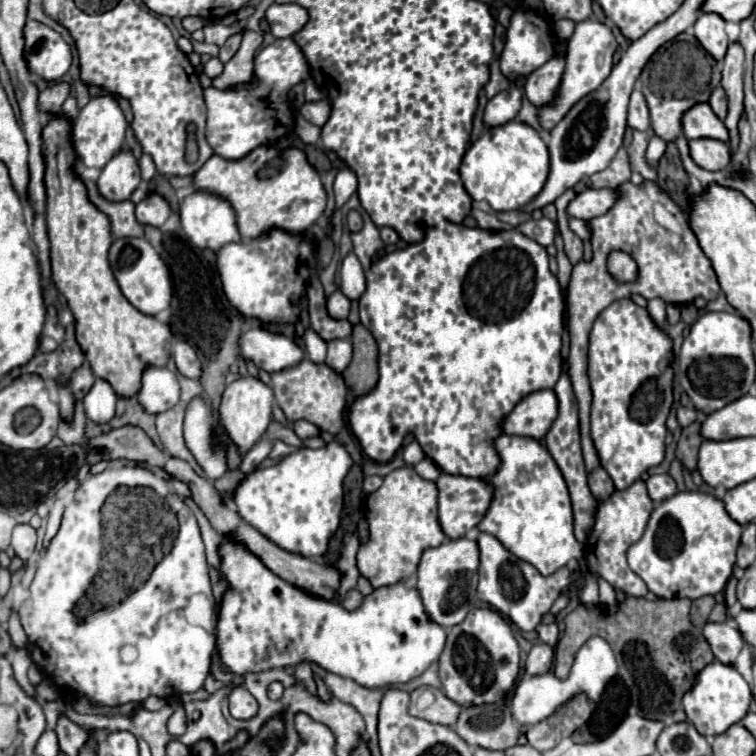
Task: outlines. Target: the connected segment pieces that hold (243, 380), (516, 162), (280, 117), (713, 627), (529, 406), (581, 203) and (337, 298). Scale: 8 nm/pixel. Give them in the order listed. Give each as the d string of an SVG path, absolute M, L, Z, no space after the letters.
M246 375L232 381L226 387L220 403L220 425L228 439L238 445L240 453L246 453L258 439L262 439L268 423L272 421L272 405L274 405L272 387L266 385L260 377Z
M508 121L490 127L470 145L464 155L460 175L474 201L488 201L494 211L512 211L528 205L542 191L550 173L548 147L534 127L522 121Z
M276 39L264 47L254 61L254 75L260 77L258 85L244 85L236 89L204 89L204 101L208 107L206 139L216 155L224 159L242 159L262 143L274 143L290 131L294 125L292 111L288 113L288 91L308 77L308 63L300 47L288 39Z
M706 623L704 637L710 643L716 659L724 665L734 665L736 657L744 649L742 633L728 623Z
M552 389L534 391L524 397L504 421L506 435L522 435L532 439L544 439L550 425L558 417L558 399Z
M586 189L578 193L566 207L568 217L576 217L582 221L590 221L592 217L598 217L606 213L614 201L618 199L618 193L614 189Z
M334 291L326 299L326 309L332 319L346 319L350 313L350 299L346 295L342 295L342 291Z

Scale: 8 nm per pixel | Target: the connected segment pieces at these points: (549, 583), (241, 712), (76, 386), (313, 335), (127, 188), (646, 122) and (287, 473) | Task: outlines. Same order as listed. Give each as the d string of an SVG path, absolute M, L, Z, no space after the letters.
M480 533L478 545L480 545L478 599L486 601L490 607L494 607L502 615L506 615L518 629L534 631L536 625L540 623L542 615L550 611L552 603L568 587L570 567L562 567L556 573L544 577L538 573L536 567L514 557L508 549L504 549L504 545L496 537L492 537L488 533Z
M236 685L230 695L228 695L228 703L230 703L230 715L234 719L250 719L256 715L258 711L258 703L256 699L248 693L246 687Z
M84 363L82 367L76 369L74 379L72 379L72 383L70 383L70 389L72 389L72 393L76 395L78 401L82 401L82 399L86 397L86 393L92 389L94 379L96 379L96 377L94 377L94 373L92 373L92 369L90 369L88 363Z
M312 329L304 331L304 349L310 361L322 363L326 359L326 341Z
M120 149L102 169L98 177L100 193L110 201L124 201L142 181L140 167L132 151Z
M634 89L632 95L630 95L630 105L628 105L628 125L632 129L638 129L638 131L648 131L650 127L650 115L648 115L648 105L646 105L646 99L644 95Z
M330 441L320 449L302 447L280 463L250 473L236 485L232 501L238 515L262 535L270 537L278 547L304 557L324 555L328 539L340 525L344 501L342 481L350 467L352 457L336 441Z

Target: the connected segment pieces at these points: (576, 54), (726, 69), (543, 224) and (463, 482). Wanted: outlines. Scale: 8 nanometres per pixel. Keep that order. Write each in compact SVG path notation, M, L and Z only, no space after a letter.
M586 19L586 21L576 23L576 31L568 41L566 71L564 71L564 77L562 77L562 83L560 83L558 97L556 97L556 101L552 105L538 109L542 127L546 131L550 131L566 115L566 111L576 101L580 101L586 93L590 93L590 91L598 89L598 85L602 85L602 81L612 71L612 55L614 55L616 47L618 47L618 43L616 43L616 39L612 35L612 29L608 25L604 25L604 23L596 21L596 19Z
M732 41L722 59L722 87L728 95L728 117L724 119L724 125L730 131L732 151L738 147L738 119L744 111L742 73L744 73L744 49L742 45L738 45L738 41Z
M542 217L538 221L530 219L530 221L522 223L522 225L518 225L518 229L520 229L522 235L526 235L526 237L538 241L540 245L548 247L548 245L554 243L554 235L558 231L558 225L554 221L550 221L550 219L546 219L546 217Z
M440 473L436 479L438 487L438 517L440 527L450 539L464 537L472 527L476 527L482 517L486 515L490 501L492 501L492 485L484 479L472 479L472 477L456 477L448 473Z

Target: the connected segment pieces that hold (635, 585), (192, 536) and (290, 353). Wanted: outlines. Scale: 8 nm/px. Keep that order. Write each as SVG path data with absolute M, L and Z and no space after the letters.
M636 481L624 491L614 491L606 501L598 505L596 523L584 547L588 571L606 579L616 591L622 591L628 597L646 597L648 593L646 583L628 567L626 551L632 543L636 543L642 537L650 513L652 513L652 501L646 493L644 481Z
M122 467L122 469L106 469L98 475L90 475L74 493L74 501L66 507L62 525L58 535L50 541L46 555L38 563L36 577L30 585L30 595L18 609L20 623L30 637L30 655L38 667L42 667L56 685L66 685L76 689L80 695L90 697L98 705L124 705L138 703L150 695L170 697L174 693L192 693L204 685L204 679L212 665L212 653L216 649L214 633L204 627L190 625L186 621L184 609L192 595L212 591L208 565L204 557L204 545L200 537L198 523L190 507L176 499L174 509L178 517L178 533L174 533L174 545L170 545L170 553L158 561L154 573L146 579L142 589L134 589L124 605L114 605L114 609L90 609L86 617L78 617L78 605L86 601L86 589L90 589L90 581L94 581L94 573L98 573L98 553L102 549L102 531L100 531L100 509L102 501L118 487L118 485L152 485L152 477L148 477L146 469L140 467Z
M252 327L240 339L240 357L254 361L266 373L276 373L298 365L304 359L304 351L294 339L282 333L268 327Z

